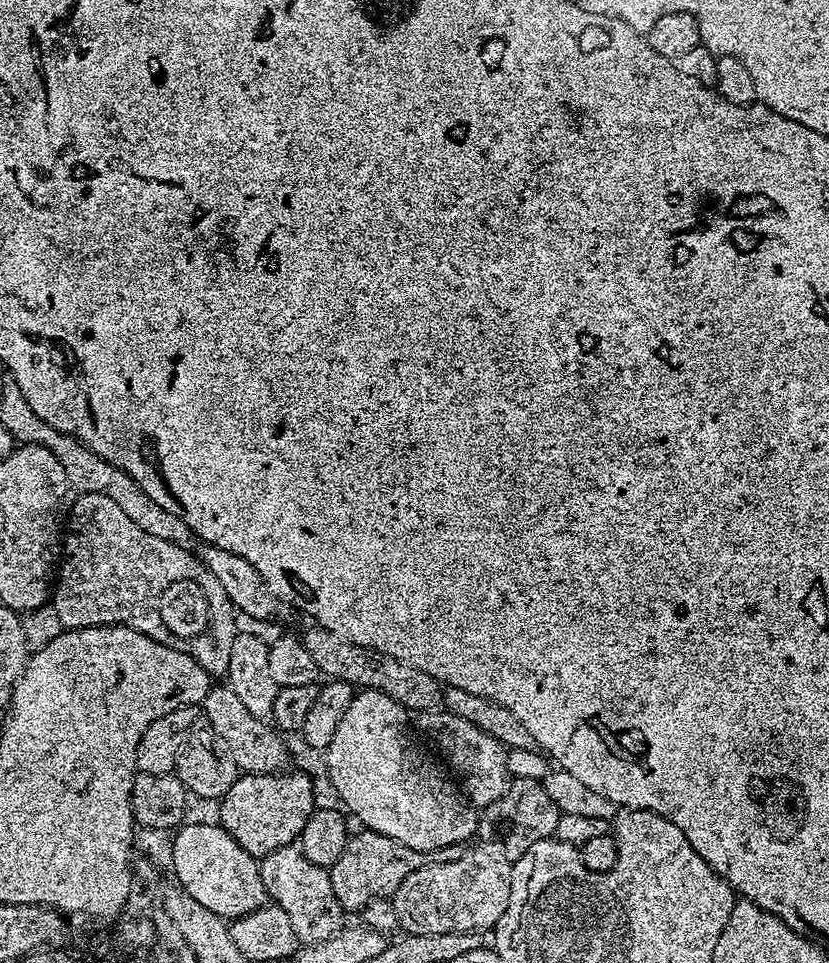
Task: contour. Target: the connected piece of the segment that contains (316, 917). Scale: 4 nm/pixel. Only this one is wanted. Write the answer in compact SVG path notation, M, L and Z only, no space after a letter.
M296 846L279 848L266 854L259 861L259 865L262 882L266 886L269 897L278 907L286 910L286 914L290 914L294 934L298 934L301 945L317 944L340 931L345 923L346 909L334 896L329 869L314 866L314 862L310 862L310 858L303 856Z

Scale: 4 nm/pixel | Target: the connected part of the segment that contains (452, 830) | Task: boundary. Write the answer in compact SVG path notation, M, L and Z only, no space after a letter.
M365 688L357 691L346 708L346 714L342 714L342 722L338 722L338 730L334 730L334 738L330 738L330 746L326 750L328 776L340 795L339 803L353 817L356 815L367 831L386 834L419 852L433 852L446 846L464 844L471 836L473 839L477 835L477 809L469 803L459 783L450 778L441 761L425 747L422 740L420 745L419 739L421 737L407 708L378 690Z

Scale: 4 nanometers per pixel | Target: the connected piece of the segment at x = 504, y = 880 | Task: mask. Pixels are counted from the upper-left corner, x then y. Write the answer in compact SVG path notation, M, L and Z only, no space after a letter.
M475 847L453 862L420 867L397 886L390 899L406 934L479 933L496 926L509 902L512 864L493 849Z

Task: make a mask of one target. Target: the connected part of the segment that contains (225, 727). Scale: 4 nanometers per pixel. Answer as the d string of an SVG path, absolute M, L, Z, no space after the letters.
M227 686L209 688L202 705L202 716L214 726L222 742L226 742L241 773L252 774L257 770L267 770L276 774L283 769L280 767L288 760L288 744L284 741L287 739L271 723L250 715L232 688Z

